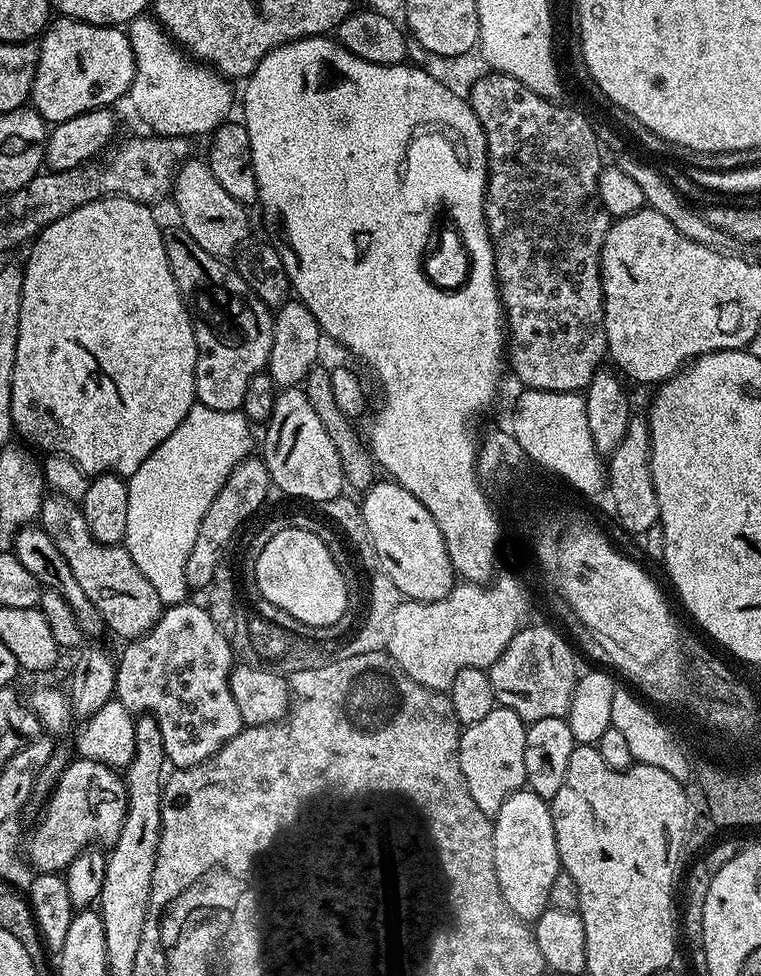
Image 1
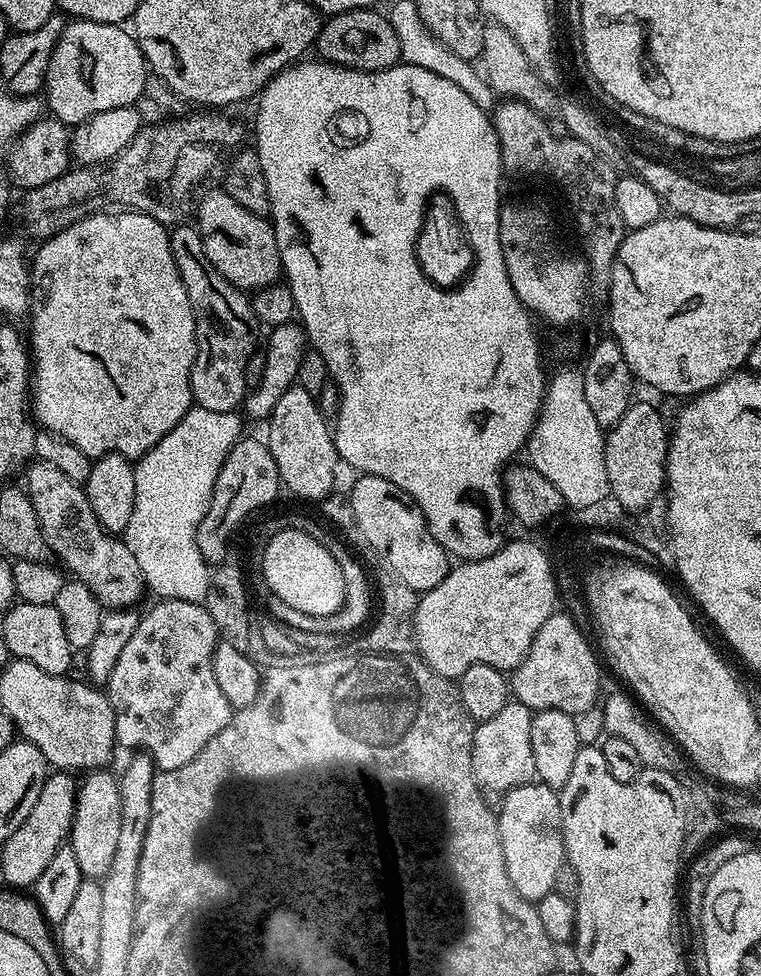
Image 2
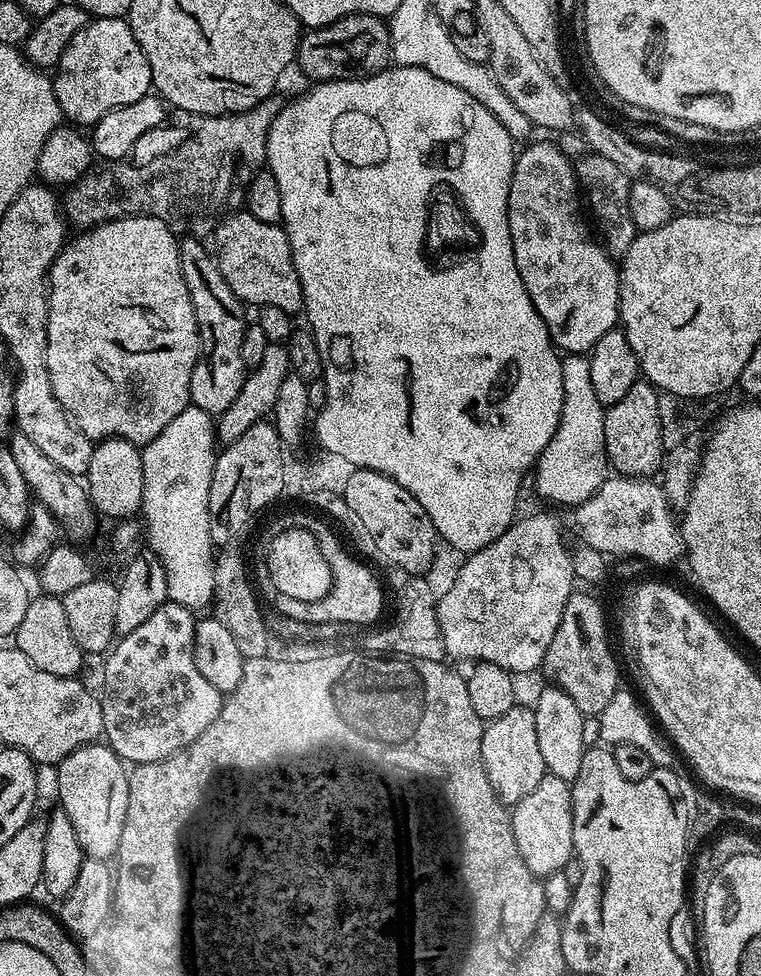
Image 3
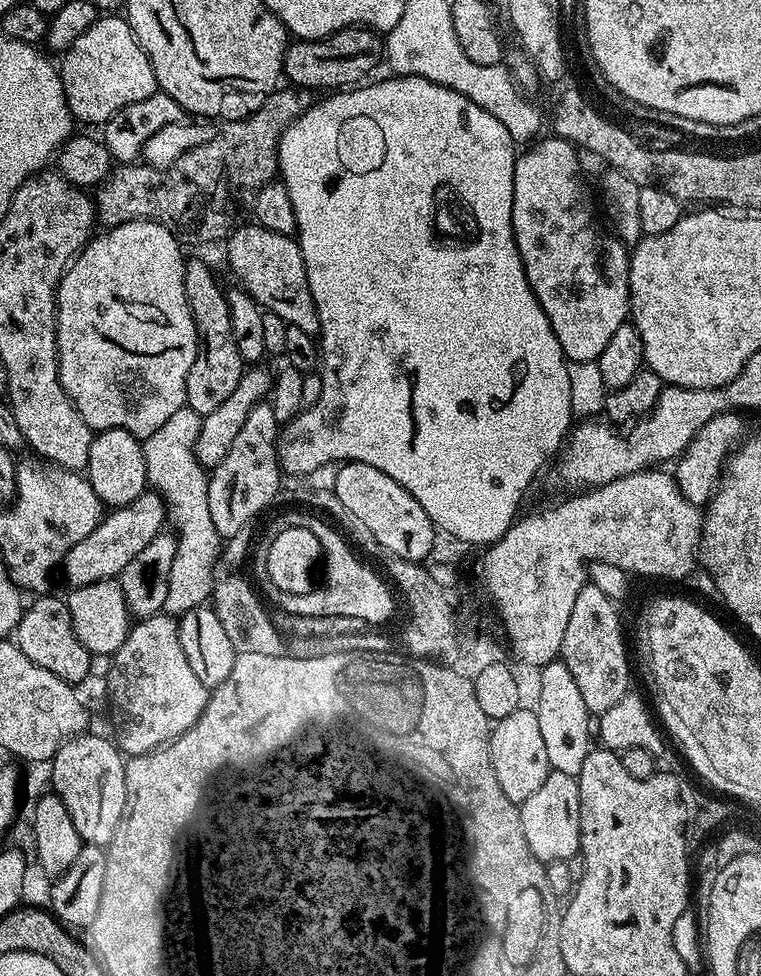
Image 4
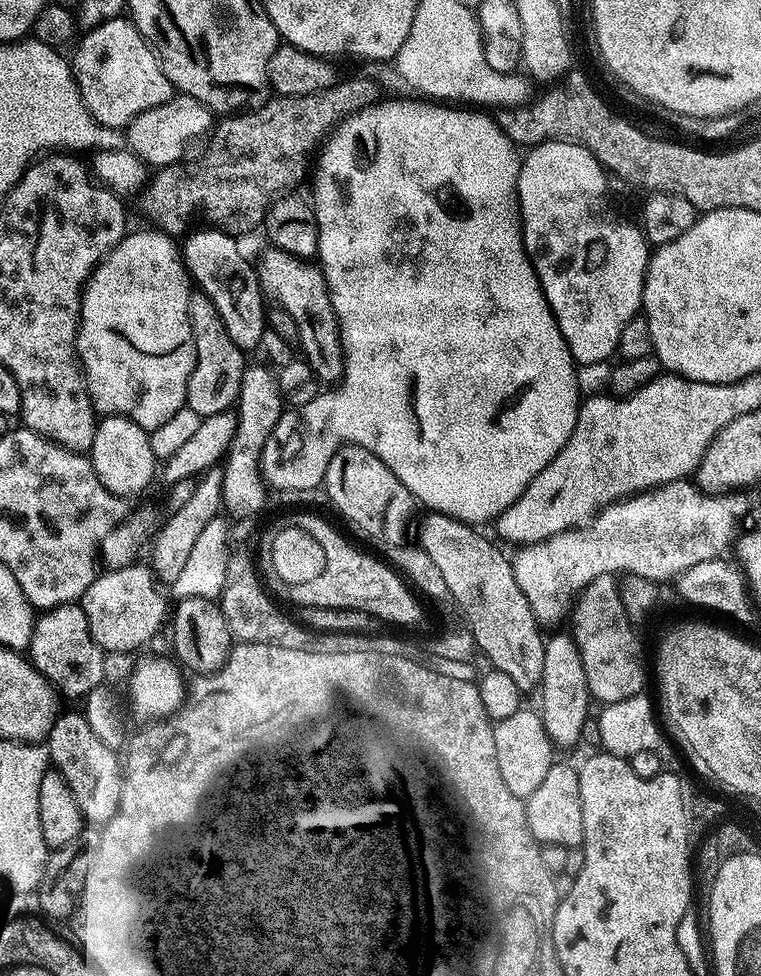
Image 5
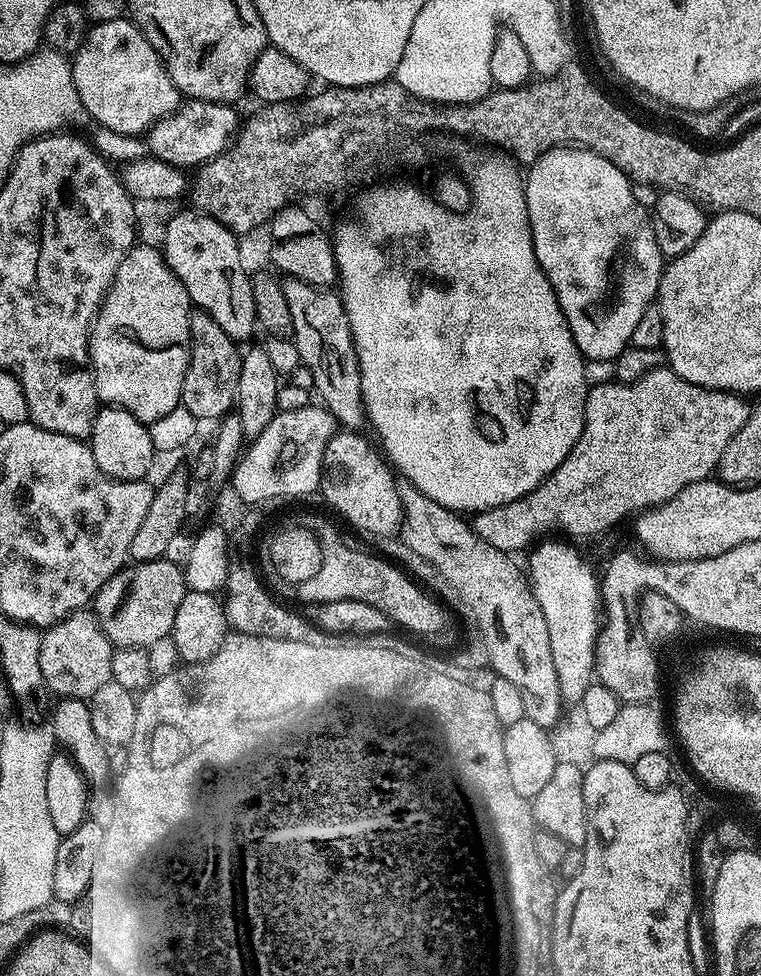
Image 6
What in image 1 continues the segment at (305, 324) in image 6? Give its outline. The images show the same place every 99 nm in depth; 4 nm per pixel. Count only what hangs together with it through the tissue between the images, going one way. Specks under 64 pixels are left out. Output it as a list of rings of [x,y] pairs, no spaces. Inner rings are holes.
[[[189,158],[180,165],[170,196],[171,199],[176,199],[179,223],[188,231],[190,238],[194,238],[194,242],[198,242],[202,250],[206,250],[206,254],[221,258],[231,257],[249,239],[245,205],[230,198],[230,194],[222,190],[218,178],[210,174],[210,166],[203,159]]]

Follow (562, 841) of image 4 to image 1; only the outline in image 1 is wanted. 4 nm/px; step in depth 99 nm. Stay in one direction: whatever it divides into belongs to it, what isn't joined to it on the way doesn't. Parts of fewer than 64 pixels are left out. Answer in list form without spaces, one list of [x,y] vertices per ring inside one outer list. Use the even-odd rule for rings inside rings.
[[[527,790],[510,794],[492,820],[492,849],[504,905],[520,920],[535,922],[548,911],[550,882],[562,871],[549,801]]]

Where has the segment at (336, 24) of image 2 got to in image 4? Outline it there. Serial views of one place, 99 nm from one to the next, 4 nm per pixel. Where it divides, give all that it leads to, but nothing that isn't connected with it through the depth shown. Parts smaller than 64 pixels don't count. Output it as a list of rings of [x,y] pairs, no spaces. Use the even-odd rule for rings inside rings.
[[[353,26],[335,32],[322,40],[293,41],[284,55],[285,79],[304,90],[340,90],[361,83],[382,58],[381,37],[363,26]]]

